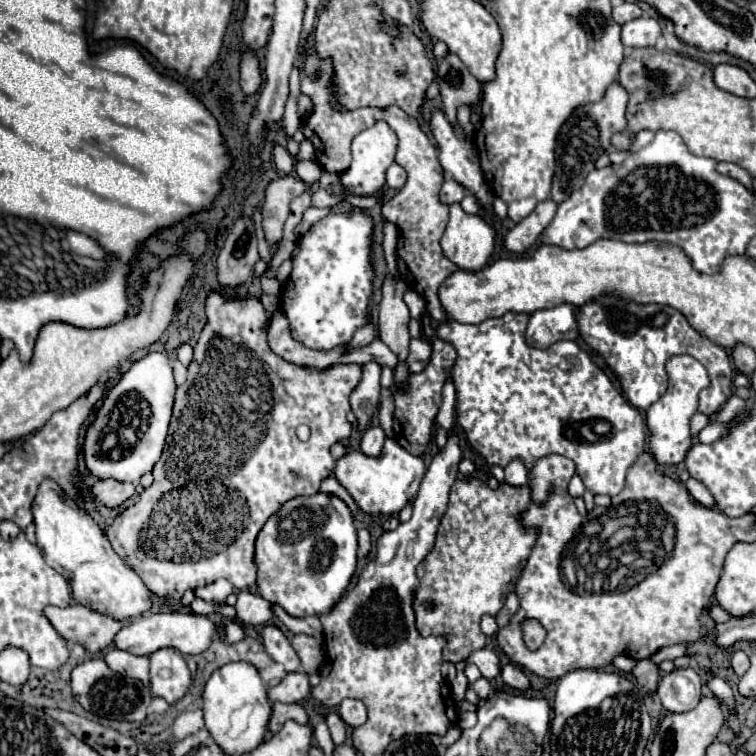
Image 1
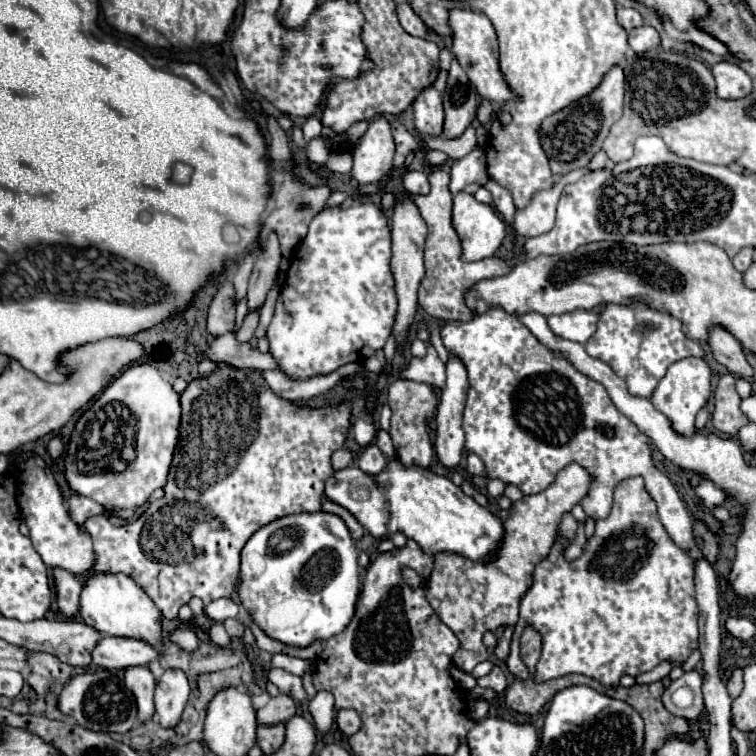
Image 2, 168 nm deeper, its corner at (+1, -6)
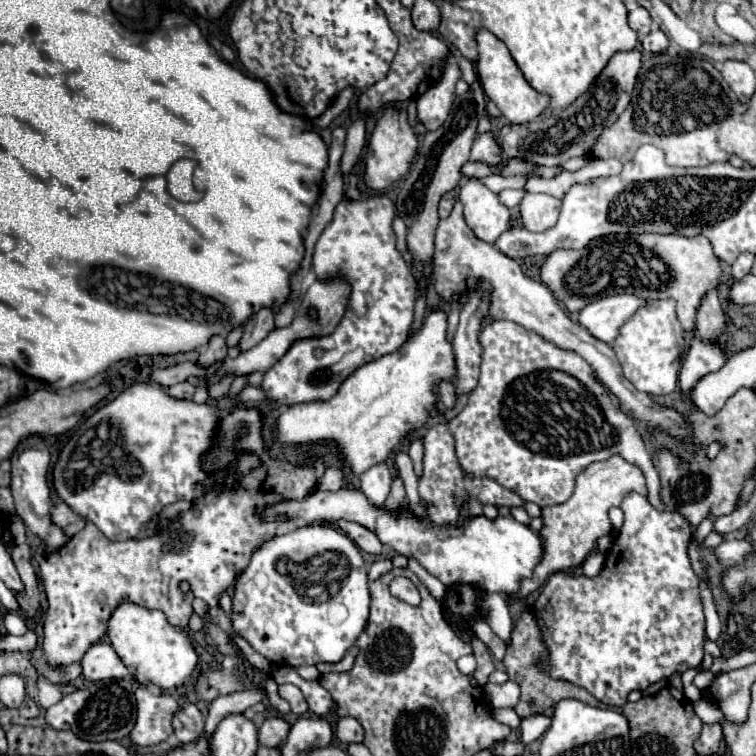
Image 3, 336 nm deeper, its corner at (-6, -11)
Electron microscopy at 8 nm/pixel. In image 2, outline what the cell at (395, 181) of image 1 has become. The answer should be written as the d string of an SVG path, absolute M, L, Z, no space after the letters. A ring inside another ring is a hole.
M408 171L402 179L404 179L404 187L412 195L428 195L430 183L428 183L428 177L424 171Z

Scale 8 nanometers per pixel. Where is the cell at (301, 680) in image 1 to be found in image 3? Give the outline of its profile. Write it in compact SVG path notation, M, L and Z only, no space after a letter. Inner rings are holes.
M281 716L267 718L259 728L259 744L263 746L279 746L279 740L285 740L291 724Z

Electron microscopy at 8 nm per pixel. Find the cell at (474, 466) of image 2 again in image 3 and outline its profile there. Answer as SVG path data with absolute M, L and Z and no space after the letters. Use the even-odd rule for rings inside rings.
M445 424L433 426L425 438L425 458L423 458L423 476L419 478L419 494L421 500L427 504L427 516L429 520L437 524L457 524L461 516L461 506L469 496L479 498L481 504L493 504L493 506L521 506L523 500L497 484L495 480L483 476L483 478L463 478L461 468L455 466L455 440Z

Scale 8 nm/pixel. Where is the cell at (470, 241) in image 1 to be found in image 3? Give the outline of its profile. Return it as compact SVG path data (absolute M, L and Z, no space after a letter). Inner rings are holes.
M467 180L461 186L459 200L465 208L465 222L479 240L495 244L501 232L511 228L509 210L497 200L497 194L485 188L481 182Z

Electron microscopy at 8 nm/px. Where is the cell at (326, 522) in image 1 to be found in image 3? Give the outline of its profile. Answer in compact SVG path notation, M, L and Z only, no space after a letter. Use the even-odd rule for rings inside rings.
M303 526L273 536L253 552L249 566L237 578L231 618L235 632L275 664L297 668L319 662L339 662L355 644L369 618L367 568L361 550L349 540L349 536L331 526ZM281 562L287 570L283 574L277 568Z

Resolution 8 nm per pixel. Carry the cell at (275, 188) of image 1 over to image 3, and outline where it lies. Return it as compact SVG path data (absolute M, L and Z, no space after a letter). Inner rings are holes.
M261 308L253 316L249 316L245 332L243 332L243 338L239 342L241 352L245 352L245 350L253 348L255 344L259 344L275 328L273 316L275 316L275 312L271 308Z

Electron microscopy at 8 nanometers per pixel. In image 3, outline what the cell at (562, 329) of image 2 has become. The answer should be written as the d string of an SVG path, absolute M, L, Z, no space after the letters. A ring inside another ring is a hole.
M633 294L605 296L593 304L587 304L579 312L579 324L597 340L611 344L617 338L621 324L627 322L629 316L643 304L645 300Z

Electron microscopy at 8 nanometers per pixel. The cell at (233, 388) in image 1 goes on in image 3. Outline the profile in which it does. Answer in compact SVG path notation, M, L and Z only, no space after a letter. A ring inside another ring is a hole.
M235 406L227 416L221 416L217 424L217 444L213 444L213 448L201 456L201 464L205 464L205 472L209 472L209 476L215 476L217 472L229 468L229 464L235 464L241 452L257 452L257 456L261 456L261 468L257 468L257 472L249 472L249 476L241 480L241 488L229 488L229 484L223 484L207 490L205 496L193 500L191 510L171 520L169 526L159 530L157 536L113 542L95 524L87 524L63 548L41 560L39 572L49 602L49 610L43 622L45 638L41 648L49 664L65 666L81 660L89 646L105 634L105 624L121 600L129 600L145 608L157 608L167 616L169 624L179 628L185 628L191 618L193 598L203 598L209 606L219 606L221 594L225 594L227 588L235 584L237 576L249 564L251 554L265 542L265 538L273 538L277 528L287 522L285 514L281 514L277 520L265 520L265 510L281 502L309 498L317 490L317 480L325 472L323 456L317 456L311 464L291 464L289 460L273 458L267 444L263 442L263 414L259 408ZM181 582L189 582L189 592L181 592Z

